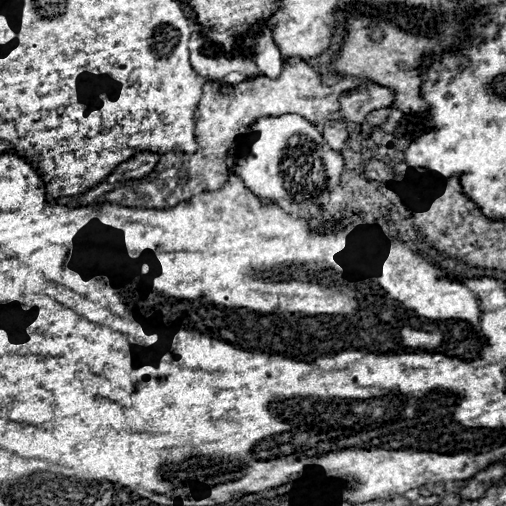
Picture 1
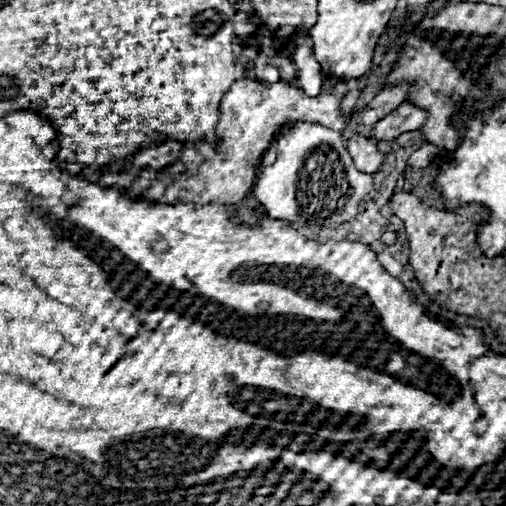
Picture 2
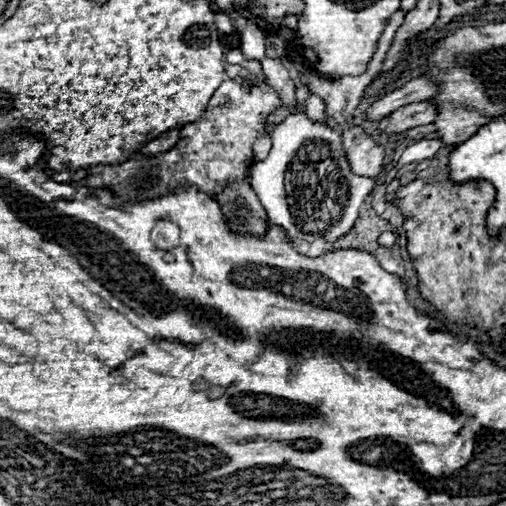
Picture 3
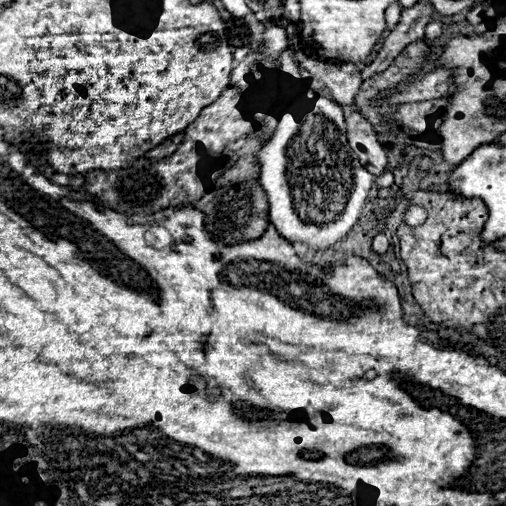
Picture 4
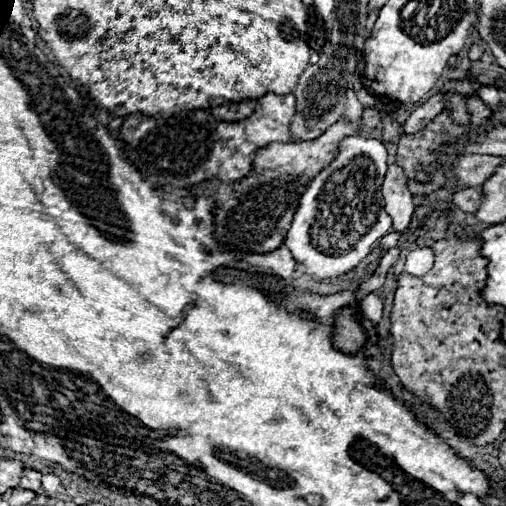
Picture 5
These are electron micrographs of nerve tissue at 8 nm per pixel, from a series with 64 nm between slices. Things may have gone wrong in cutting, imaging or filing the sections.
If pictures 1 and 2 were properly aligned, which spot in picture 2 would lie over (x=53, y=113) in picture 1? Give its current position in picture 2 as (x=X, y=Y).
(x=85, y=75)

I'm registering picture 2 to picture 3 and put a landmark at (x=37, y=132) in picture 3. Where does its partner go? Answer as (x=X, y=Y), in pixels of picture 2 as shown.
(x=43, y=121)

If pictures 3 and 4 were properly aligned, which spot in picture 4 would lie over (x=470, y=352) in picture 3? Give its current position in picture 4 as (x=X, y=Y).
(x=466, y=345)

